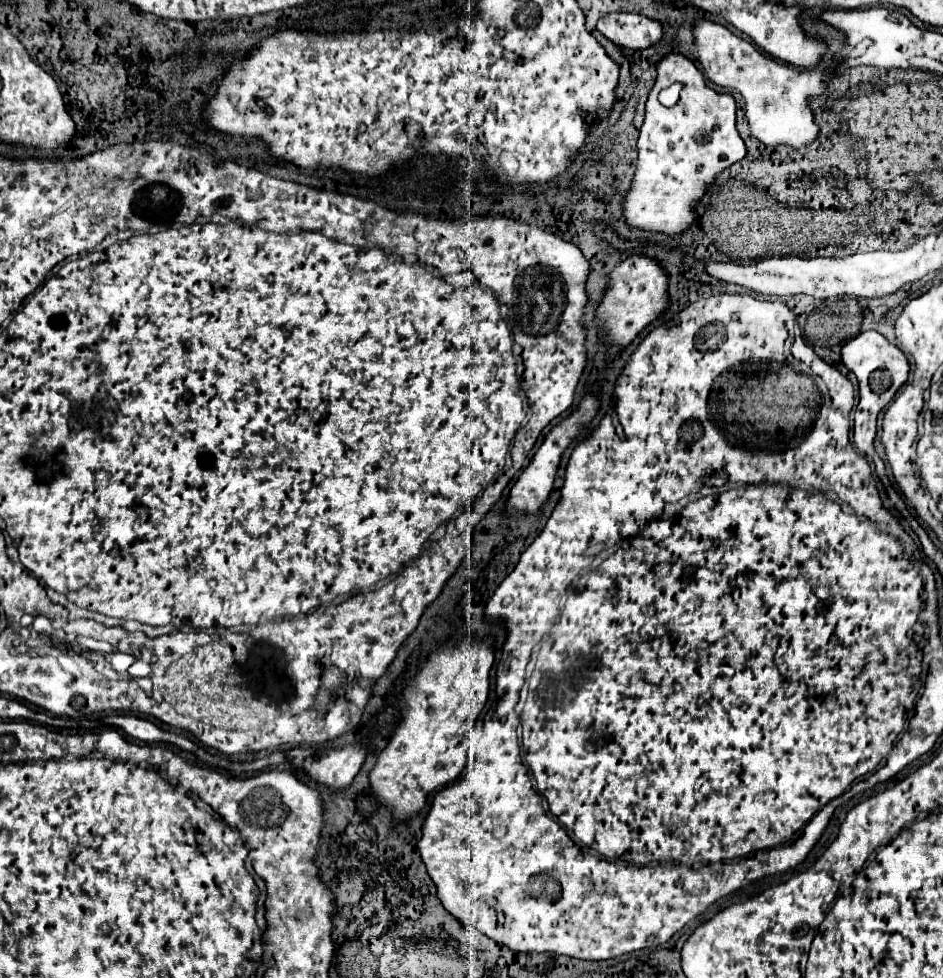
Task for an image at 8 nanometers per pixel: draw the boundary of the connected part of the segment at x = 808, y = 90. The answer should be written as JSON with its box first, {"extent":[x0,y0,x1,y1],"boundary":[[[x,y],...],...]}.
{"extent":[694,19,826,149],"boundary":[[[708,19],[694,23],[694,39],[698,45],[698,61],[702,63],[706,77],[720,85],[736,89],[746,103],[746,121],[750,133],[758,133],[764,145],[788,145],[794,149],[806,147],[820,137],[820,129],[814,123],[810,109],[810,97],[826,91],[826,81],[820,79],[820,71],[794,71],[790,65],[772,59],[746,39],[732,35],[724,25]]]}

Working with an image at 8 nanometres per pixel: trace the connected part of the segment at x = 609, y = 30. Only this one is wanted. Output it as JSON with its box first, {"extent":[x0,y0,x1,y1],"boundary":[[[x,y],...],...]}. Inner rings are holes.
{"extent":[596,13,662,49],"boundary":[[[612,13],[598,21],[596,29],[626,49],[648,49],[662,39],[662,25],[654,19],[634,13]]]}

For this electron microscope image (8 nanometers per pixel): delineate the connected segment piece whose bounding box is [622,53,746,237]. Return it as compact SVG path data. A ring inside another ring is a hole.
M672 53L658 63L658 77L648 95L646 119L638 137L638 167L622 201L622 213L628 227L664 233L668 237L682 235L692 227L696 207L708 187L716 183L720 173L746 155L744 141L736 131L734 113L734 97L730 93L716 93L710 89L696 65L684 55ZM674 81L682 81L684 89L680 93L680 101L668 109L660 105L658 93Z

